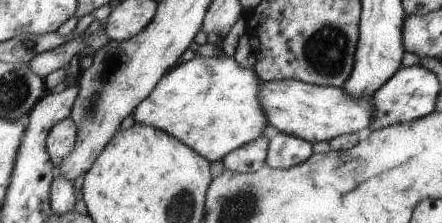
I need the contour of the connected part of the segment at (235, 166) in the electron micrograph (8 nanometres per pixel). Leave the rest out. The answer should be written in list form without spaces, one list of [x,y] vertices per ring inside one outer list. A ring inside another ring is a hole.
[[[266,135],[256,137],[251,143],[232,151],[227,157],[224,157],[225,170],[244,174],[259,171],[266,166],[269,146],[270,139]]]

